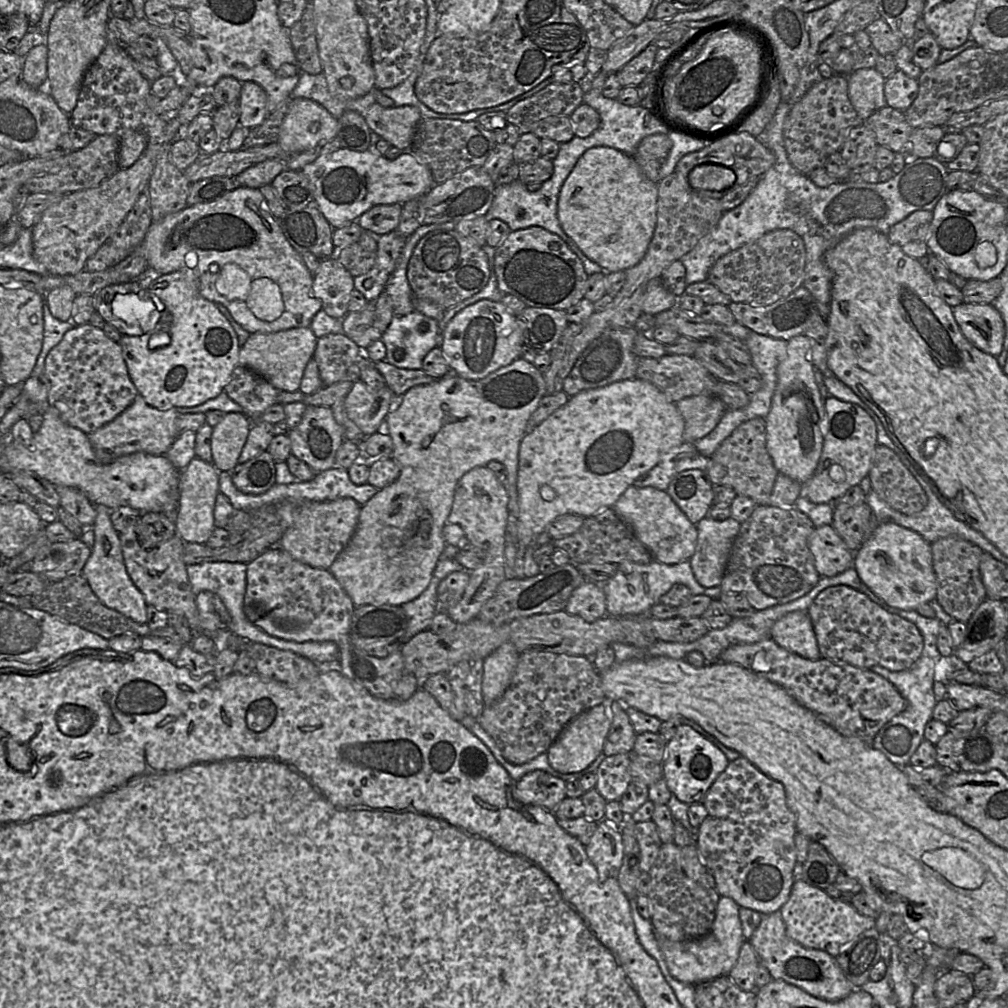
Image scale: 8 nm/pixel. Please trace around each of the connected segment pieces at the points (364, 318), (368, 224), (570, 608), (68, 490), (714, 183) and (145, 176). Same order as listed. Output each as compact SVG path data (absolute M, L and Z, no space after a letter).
M368 302L366 307L358 312L347 312L342 320L343 334L350 338L358 347L365 350L372 342L380 340L382 332L375 326L375 304Z
M402 204L376 205L358 218L362 229L376 235L395 231L400 220Z
M585 580L571 594L565 612L592 623L607 615L606 595L602 585Z
M56 486L60 506L70 513L85 528L91 528L96 519L93 503L78 489L68 486Z
M707 163L694 167L688 180L694 190L725 191L733 186L736 175L728 167Z
M146 151L129 168L119 169L110 179L99 186L66 194L42 214L39 222L32 227L33 254L50 274L74 275L84 270L86 261L113 236L141 193L145 192L154 170L154 162Z

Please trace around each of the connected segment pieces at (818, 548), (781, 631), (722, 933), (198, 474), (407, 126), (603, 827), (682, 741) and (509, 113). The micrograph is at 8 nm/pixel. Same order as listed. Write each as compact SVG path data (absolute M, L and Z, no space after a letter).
M831 525L815 527L809 550L820 577L833 577L853 566L852 552Z
M794 611L784 615L774 623L770 636L780 647L789 652L810 660L821 658L807 611Z
M720 896L712 929L705 936L684 942L673 942L658 937L659 947L668 970L674 978L696 986L702 982L729 975L746 941L742 933L739 908L740 906L732 898Z
M194 457L179 476L179 505L174 516L175 535L184 542L205 544L216 527L214 507L218 493L219 471L213 463Z
M374 103L368 108L364 119L370 130L388 141L390 145L408 151L422 117L415 106L385 108Z
M603 819L585 845L585 851L600 880L617 878L624 852L622 833L619 828Z
M681 724L671 740L666 744L662 775L668 789L677 799L688 805L703 804L705 796L718 777L725 770L729 761L726 756L708 739L691 726Z
M551 83L508 109L505 112L506 121L514 125L520 135L532 133L535 125L548 117L570 118L575 109L583 103L583 95L579 83Z

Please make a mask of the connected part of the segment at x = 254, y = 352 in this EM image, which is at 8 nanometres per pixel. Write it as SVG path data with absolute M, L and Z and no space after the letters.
M310 327L292 328L272 333L253 333L240 347L238 364L266 379L276 389L299 390L304 370L313 357L317 338Z

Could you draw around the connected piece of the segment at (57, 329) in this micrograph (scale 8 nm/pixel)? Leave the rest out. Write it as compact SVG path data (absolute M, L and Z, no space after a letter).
M46 302L43 304L43 341L41 351L37 357L31 375L39 375L44 371L45 358L49 351L57 345L63 335L73 326L76 326L71 320L60 321L53 317Z

